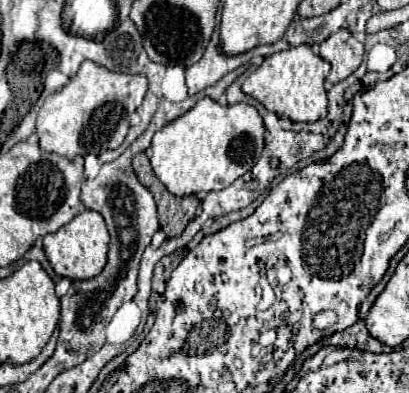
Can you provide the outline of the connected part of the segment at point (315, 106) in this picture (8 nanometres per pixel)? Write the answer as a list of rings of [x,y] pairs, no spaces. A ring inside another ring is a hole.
[[[301,44],[265,58],[263,64],[243,82],[243,92],[257,98],[277,116],[287,116],[293,122],[315,122],[327,116],[327,92],[323,88],[327,72],[329,62],[315,54],[311,46]]]

